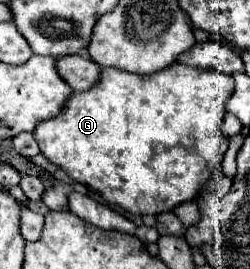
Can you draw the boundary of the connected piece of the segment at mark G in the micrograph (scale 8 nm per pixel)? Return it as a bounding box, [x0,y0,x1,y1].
[33,62,231,216]

